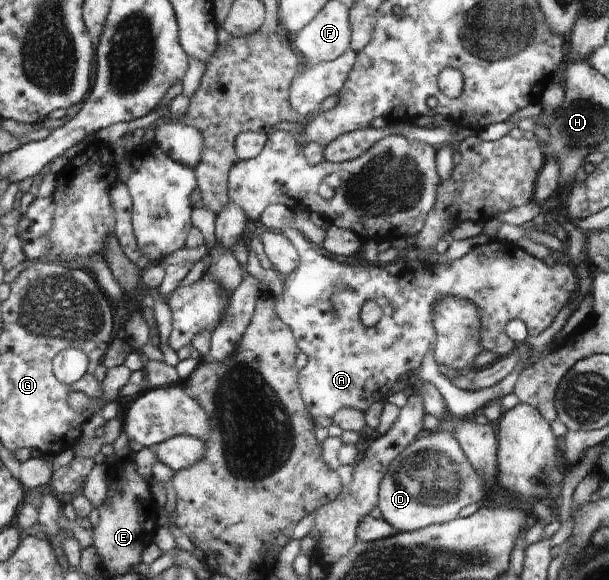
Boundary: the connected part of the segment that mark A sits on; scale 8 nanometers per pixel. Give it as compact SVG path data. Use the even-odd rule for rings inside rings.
M282 228L279 232L295 247L299 264L290 276L283 278L284 286L282 294L275 301L275 312L291 329L299 351L308 356L308 364L299 370L296 382L302 401L312 418L333 418L340 408L354 408L365 413L373 402L385 402L400 376L418 369L424 354L428 350L434 350L434 308L442 296L458 296L476 304L482 324L482 328L479 328L480 346L482 350L494 352L496 359L499 359L513 353L518 346L505 332L505 326L510 321L521 320L528 328L528 335L536 337L550 327L579 290L578 276L564 262L547 266L543 260L530 256L517 243L509 244L496 237L477 241L472 250L458 260L438 264L438 276L430 266L393 276L379 264L344 264L322 256L296 228ZM368 301L376 302L382 308L380 322L370 327L364 326L360 321L361 307Z

